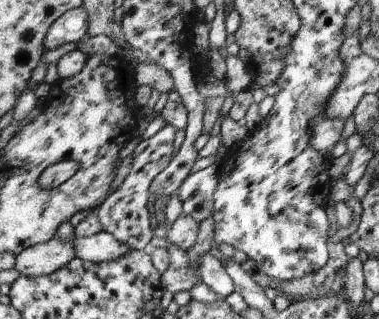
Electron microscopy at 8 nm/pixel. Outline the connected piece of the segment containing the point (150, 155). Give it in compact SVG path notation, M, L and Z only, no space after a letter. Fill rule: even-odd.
M167 123L156 135L146 141L141 141L132 154L134 158L131 171L129 171L124 183L95 210L104 231L117 237L117 240L123 244L129 244L129 241L133 239L135 250L150 249L155 229L149 227L149 223L154 224L153 212L147 211L147 209L151 209L153 200L149 189L153 179L169 165L174 157L175 134L176 129Z

